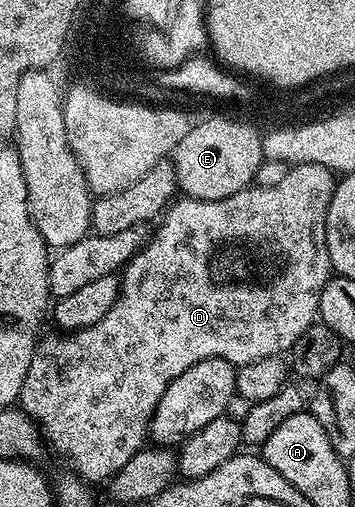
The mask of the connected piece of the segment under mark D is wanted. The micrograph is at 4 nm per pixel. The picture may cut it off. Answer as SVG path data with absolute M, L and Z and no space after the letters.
M297 164L289 168L285 178L277 186L268 188L248 186L224 200L176 199L162 217L163 225L156 230L155 237L152 235L122 269L119 297L109 310L109 314L105 314L105 318L101 318L97 326L60 335L60 340L51 336L48 340L38 341L35 356L29 366L29 374L25 374L23 393L20 394L17 404L30 420L35 421L49 448L51 444L52 450L57 455L64 456L71 463L70 471L74 475L91 486L94 486L98 480L110 481L148 443L151 415L155 413L157 402L161 402L161 394L165 394L169 382L173 382L173 378L181 378L181 374L185 374L189 366L209 358L221 358L229 361L230 364L240 366L257 362L258 359L270 356L282 357L290 353L297 337L305 334L305 330L309 330L309 326L316 323L319 314L319 292L333 276L325 238L325 218L336 183L336 173L330 168L320 164Z

